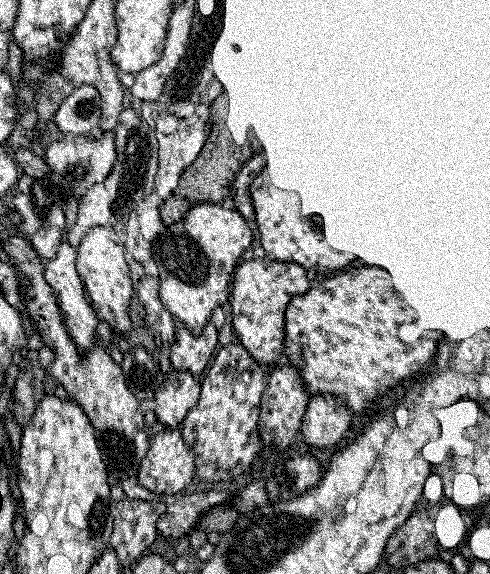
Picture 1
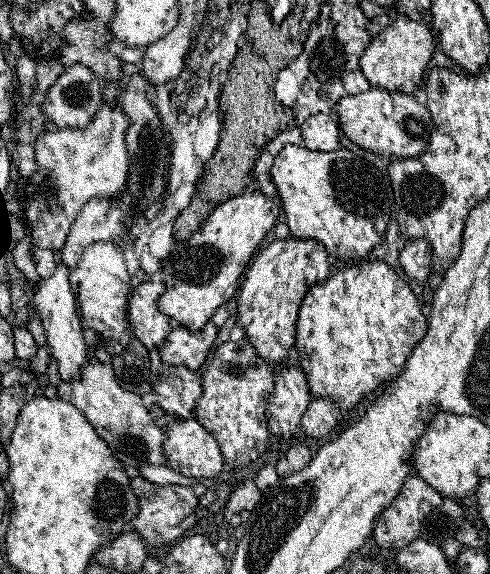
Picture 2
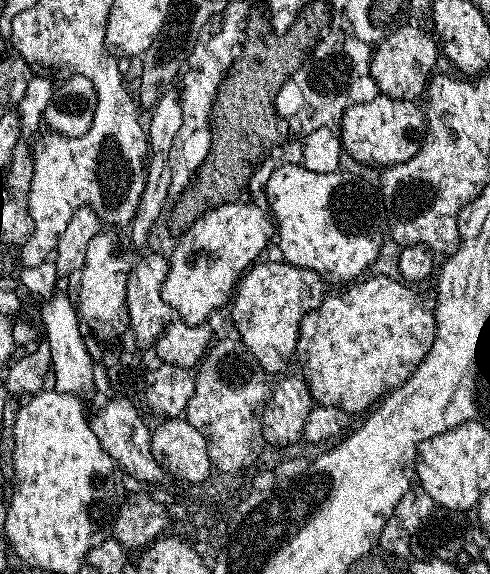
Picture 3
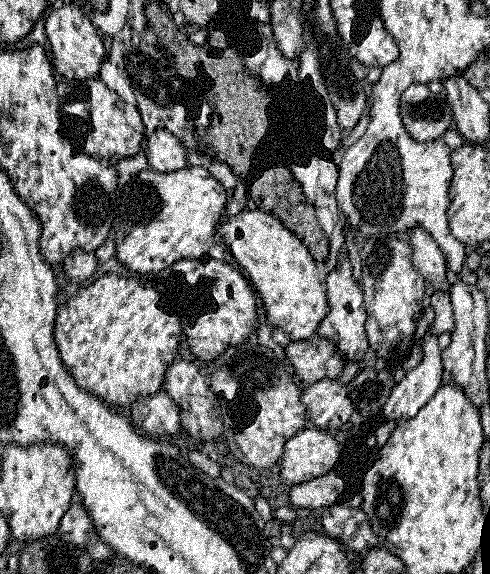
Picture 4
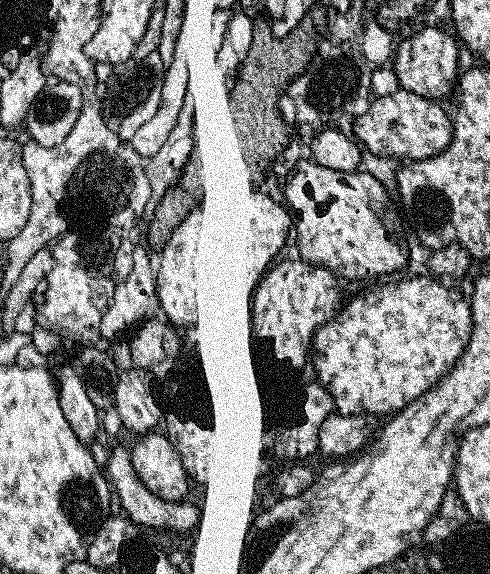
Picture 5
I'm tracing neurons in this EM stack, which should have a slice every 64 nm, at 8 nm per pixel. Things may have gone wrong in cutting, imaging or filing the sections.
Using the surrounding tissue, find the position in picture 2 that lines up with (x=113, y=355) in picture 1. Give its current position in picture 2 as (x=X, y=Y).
(x=100, y=356)

